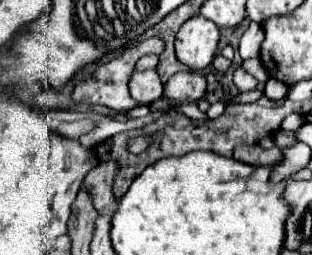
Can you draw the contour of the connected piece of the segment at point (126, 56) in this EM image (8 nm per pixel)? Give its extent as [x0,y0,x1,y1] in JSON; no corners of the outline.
[71,36,165,112]

